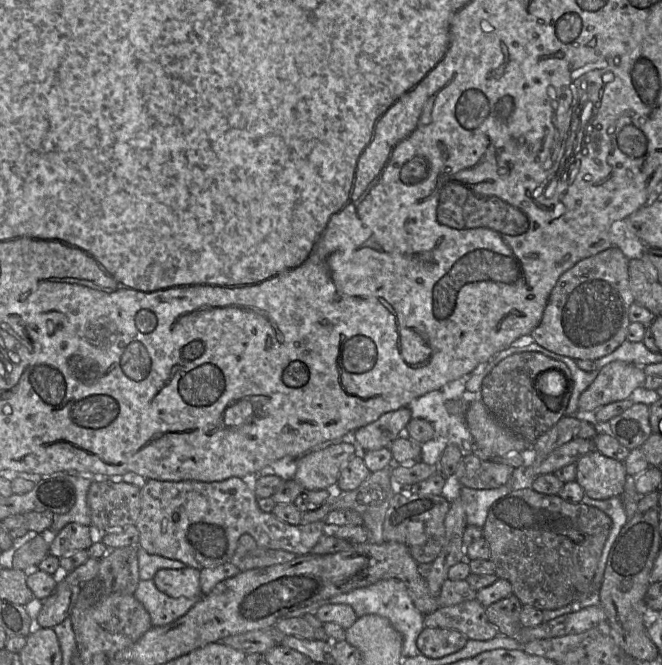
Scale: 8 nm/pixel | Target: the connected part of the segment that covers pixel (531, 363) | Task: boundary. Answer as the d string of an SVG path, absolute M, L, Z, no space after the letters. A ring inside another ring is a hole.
M527 351L512 354L498 362L483 379L478 397L502 426L532 443L566 414L571 387L571 372L565 363L539 352ZM549 370L559 371L566 378L566 387L561 395L543 395L536 388L537 376Z

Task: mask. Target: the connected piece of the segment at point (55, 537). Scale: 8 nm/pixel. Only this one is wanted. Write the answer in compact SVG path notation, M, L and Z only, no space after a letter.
M69 523L50 537L50 554L61 558L78 550L88 550L92 544L88 526Z

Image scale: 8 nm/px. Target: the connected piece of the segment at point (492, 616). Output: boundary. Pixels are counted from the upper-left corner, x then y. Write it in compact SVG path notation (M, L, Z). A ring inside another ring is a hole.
M510 595L485 608L489 622L496 627L499 634L514 637L522 629L520 623L520 613L522 603L514 596Z

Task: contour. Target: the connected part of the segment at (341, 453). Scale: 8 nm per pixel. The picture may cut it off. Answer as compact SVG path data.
M349 440L308 452L297 458L293 480L304 489L328 490L330 493L348 460L365 451L359 450L353 440Z

